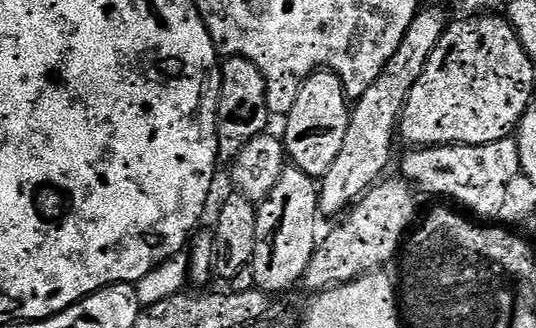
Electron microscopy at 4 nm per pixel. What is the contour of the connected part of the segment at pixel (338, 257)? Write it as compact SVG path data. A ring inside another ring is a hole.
M384 178L373 184L351 205L350 211L339 221L341 224L330 229L328 237L325 240L323 237L317 243L316 253L302 279L304 284L308 283L312 288L324 288L327 284L344 284L363 272L374 271L379 264L384 264L387 260L397 259L413 227L417 193L413 185L403 178L388 179Z

